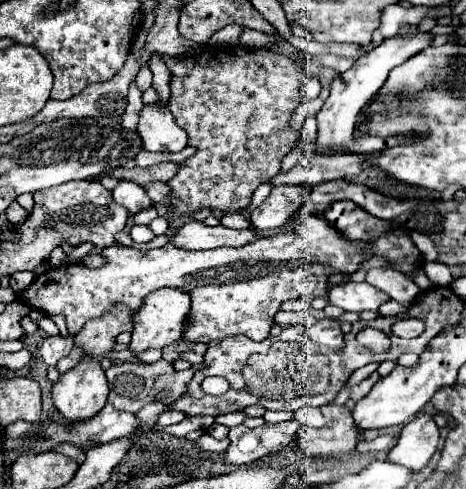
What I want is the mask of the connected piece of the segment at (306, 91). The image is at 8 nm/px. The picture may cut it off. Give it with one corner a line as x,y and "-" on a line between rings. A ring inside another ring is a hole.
305,81
303,89
301,89
301,97
303,101
311,101
321,93
321,83
319,81

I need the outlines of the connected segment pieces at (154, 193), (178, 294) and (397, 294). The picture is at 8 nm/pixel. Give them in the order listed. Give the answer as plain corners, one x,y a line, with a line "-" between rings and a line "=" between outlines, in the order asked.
149,183
149,185
143,185
143,189
153,199
153,203
159,203
163,201
165,195
169,195
169,189
165,183
=
159,289
155,293
147,295
143,309
133,317
133,333
131,333
129,351
133,355
139,355
147,349
165,349
165,347
177,343
183,333
183,321
189,313
189,303
191,303
191,299
187,299
187,293
183,293
179,289
=
390,267
369,269
365,281
385,291
391,299
395,299
405,307
411,305
411,301
421,293
421,289
409,277

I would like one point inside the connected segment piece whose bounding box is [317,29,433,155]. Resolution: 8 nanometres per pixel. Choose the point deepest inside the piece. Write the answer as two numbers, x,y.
349,92

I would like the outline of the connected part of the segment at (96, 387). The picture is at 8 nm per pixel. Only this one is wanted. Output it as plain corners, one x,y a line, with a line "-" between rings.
83,357
71,371
63,373
61,379
53,385
53,405
65,419
79,423
93,419
103,409
103,405
107,403
107,393
109,393
109,383
105,379
99,361
91,357

